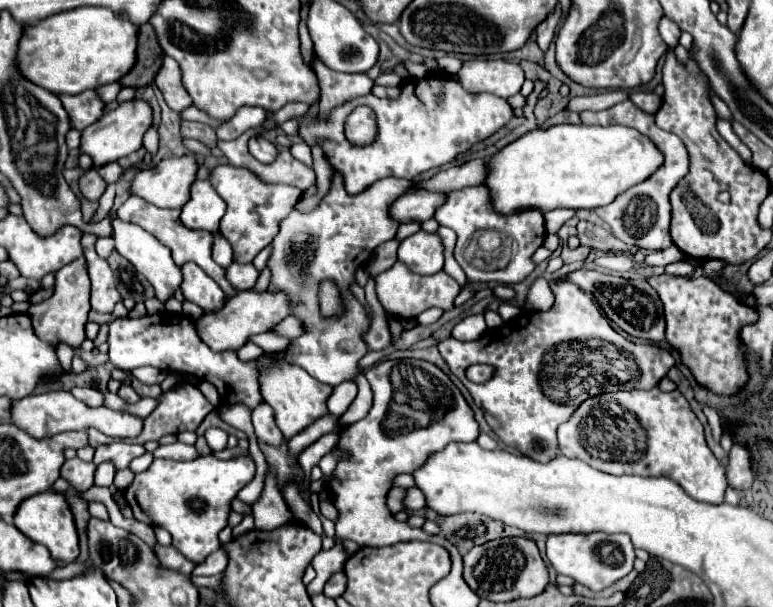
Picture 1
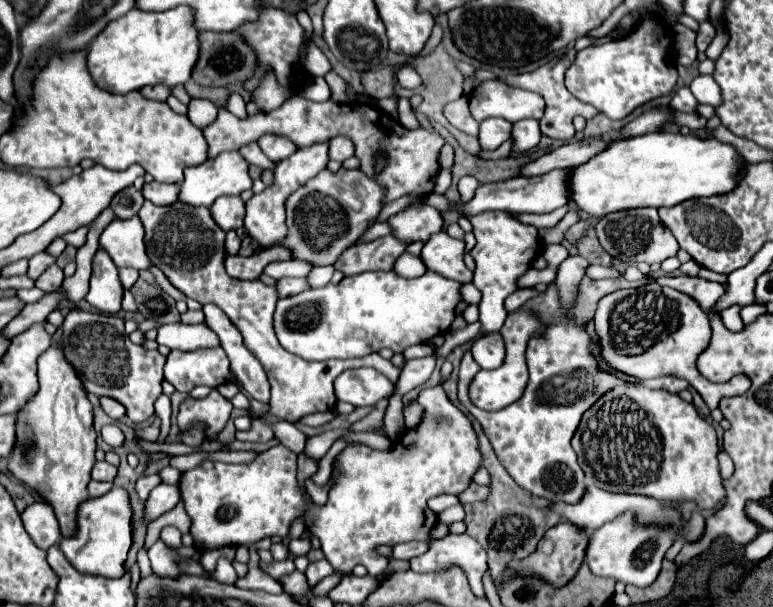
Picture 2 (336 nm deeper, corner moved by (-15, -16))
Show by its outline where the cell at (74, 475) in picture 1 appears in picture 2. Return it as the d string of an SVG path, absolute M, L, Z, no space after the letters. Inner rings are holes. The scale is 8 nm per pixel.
M96 462L92 468L92 480L98 482L112 482L116 476L116 466L108 464L108 462Z

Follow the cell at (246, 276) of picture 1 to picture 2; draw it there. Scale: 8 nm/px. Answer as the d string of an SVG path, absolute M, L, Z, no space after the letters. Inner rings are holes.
M282 278L276 282L276 290L278 290L278 298L288 298L294 294L300 294L302 290L306 290L306 278Z

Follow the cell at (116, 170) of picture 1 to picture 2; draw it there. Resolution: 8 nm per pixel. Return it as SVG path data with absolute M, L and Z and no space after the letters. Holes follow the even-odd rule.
M150 182L142 186L142 196L150 200L156 206L168 206L178 200L178 184L162 184L162 182Z

